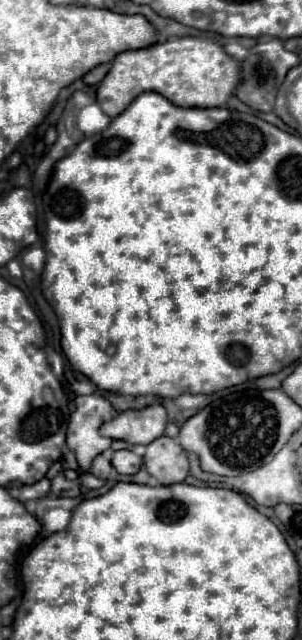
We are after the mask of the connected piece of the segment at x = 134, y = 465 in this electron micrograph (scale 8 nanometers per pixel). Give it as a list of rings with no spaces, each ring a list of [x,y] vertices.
[[[123,449],[123,451],[115,451],[111,455],[111,465],[117,469],[117,473],[121,475],[133,475],[139,471],[143,459],[137,457],[133,451],[129,449]]]

